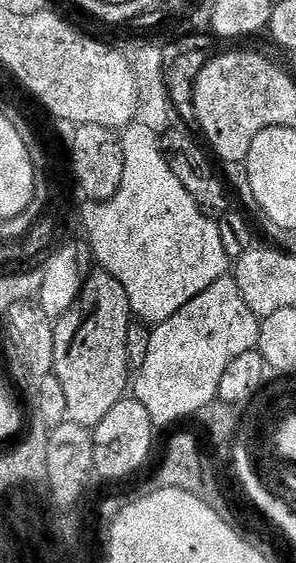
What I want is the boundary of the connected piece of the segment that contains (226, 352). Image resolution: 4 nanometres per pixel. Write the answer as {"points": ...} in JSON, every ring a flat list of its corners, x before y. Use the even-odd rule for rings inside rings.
{"points":[[234,276,222,277,217,279,217,283,200,289,197,299,184,300,172,313,175,314,168,321,161,322,152,331,151,338,147,341,143,366,139,369,139,378,136,381,134,378,133,381,134,400,140,401,145,411,149,411,149,419,155,427,171,425,182,417,194,418,201,407,218,398,225,367,229,367,229,363,233,363,237,355,250,353,259,344,260,318,249,311,245,299,241,299,241,291]]}

